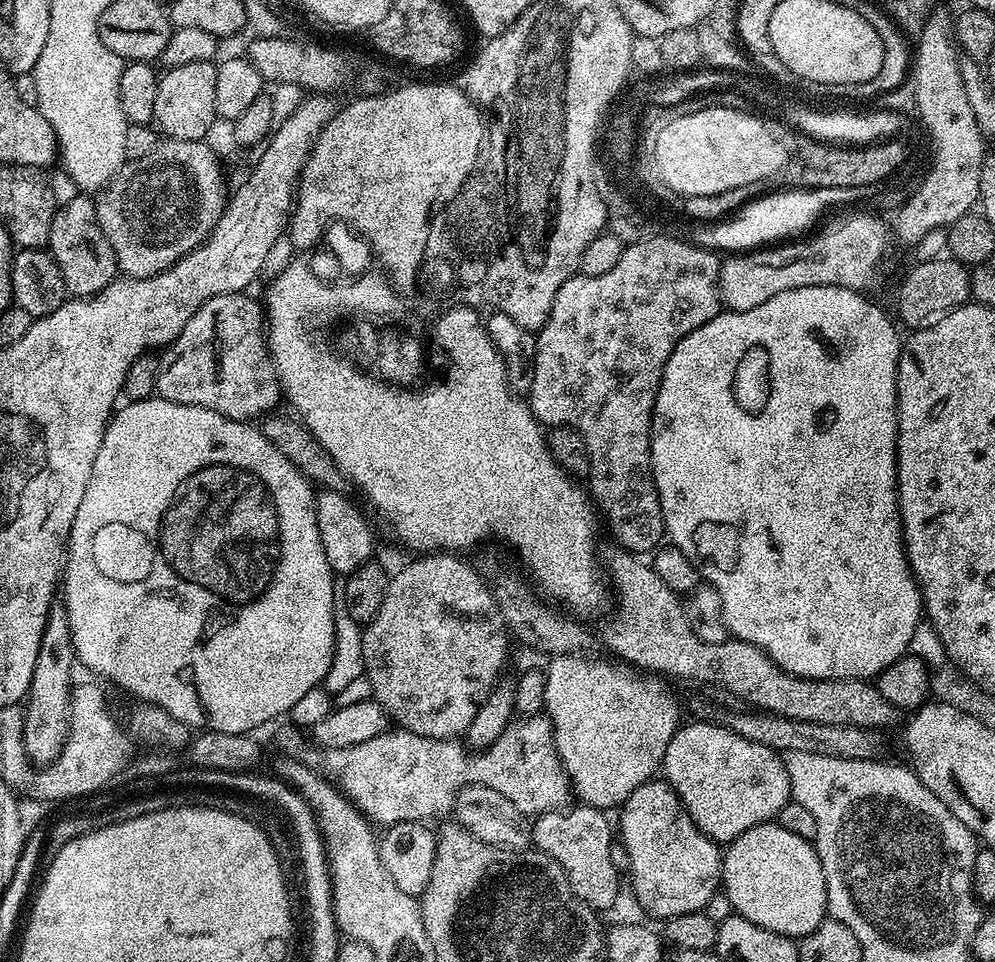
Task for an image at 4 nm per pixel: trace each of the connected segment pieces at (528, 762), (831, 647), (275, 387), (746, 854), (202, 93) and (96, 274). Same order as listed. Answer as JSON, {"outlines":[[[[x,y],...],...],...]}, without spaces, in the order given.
{"outlines":[[[[544,714],[520,718],[508,724],[504,733],[490,747],[479,754],[472,754],[476,756],[464,756],[464,748],[459,739],[435,740],[403,730],[385,730],[366,742],[358,742],[358,746],[325,748],[321,751],[319,747],[309,743],[301,729],[295,726],[287,727],[276,736],[277,742],[280,743],[279,751],[285,756],[293,756],[294,759],[319,769],[376,826],[411,820],[432,822],[435,816],[440,816],[443,812],[451,813],[455,809],[456,795],[467,784],[481,784],[490,786],[490,790],[498,790],[498,794],[510,798],[510,802],[514,802],[514,806],[518,806],[518,810],[522,810],[529,818],[538,817],[543,812],[563,809],[574,796],[572,784],[558,758],[552,721]]],[[[806,286],[798,290],[786,290],[770,298],[770,302],[762,302],[762,306],[754,306],[754,310],[721,311],[720,315],[706,322],[706,326],[698,326],[698,330],[686,334],[686,338],[682,338],[678,346],[674,346],[664,367],[652,411],[652,473],[662,506],[667,539],[675,547],[680,548],[682,554],[689,556],[698,565],[701,577],[718,590],[724,611],[724,621],[729,633],[735,639],[758,646],[782,670],[811,680],[871,681],[879,676],[882,670],[886,670],[886,666],[890,666],[898,657],[909,651],[915,627],[922,621],[922,588],[917,584],[916,577],[912,574],[912,566],[908,563],[908,555],[904,552],[904,527],[900,525],[900,497],[896,494],[896,371],[900,361],[902,336],[896,333],[897,325],[894,320],[892,325],[891,318],[874,301],[867,300],[868,298],[865,293],[855,292],[849,288]]],[[[227,292],[221,296],[210,298],[186,322],[182,334],[173,344],[163,349],[160,356],[160,369],[156,392],[159,399],[202,406],[206,410],[214,410],[231,420],[255,421],[273,411],[276,403],[281,403],[282,389],[280,378],[276,374],[276,363],[268,350],[266,339],[266,312],[254,297],[244,292]]],[[[775,822],[754,826],[750,830],[746,830],[746,834],[742,834],[732,841],[731,844],[727,845],[726,851],[722,856],[722,890],[730,898],[735,915],[744,916],[750,922],[754,922],[774,934],[782,934],[783,936],[791,936],[793,938],[808,936],[824,921],[828,912],[828,887],[826,886],[826,878],[822,870],[822,862],[818,858],[813,841],[798,838],[798,834],[790,834],[790,830],[782,830],[782,826]]],[[[202,58],[198,62],[186,62],[182,66],[167,69],[160,76],[158,95],[154,101],[155,127],[169,140],[204,140],[207,132],[212,128],[212,123],[217,123],[218,120],[214,106],[217,83],[216,64],[208,58]]],[[[75,194],[68,201],[61,203],[54,214],[54,222],[50,222],[50,238],[47,251],[51,252],[54,262],[58,262],[58,270],[62,270],[64,284],[73,297],[96,296],[110,286],[112,280],[117,279],[118,269],[114,250],[110,242],[106,242],[106,234],[102,234],[102,226],[98,226],[96,200],[88,194]]]]}

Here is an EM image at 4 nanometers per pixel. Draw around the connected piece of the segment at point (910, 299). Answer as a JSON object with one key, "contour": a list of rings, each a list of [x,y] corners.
{"contour":[[[953,258],[946,260],[924,260],[921,264],[916,264],[904,276],[904,281],[900,284],[900,289],[896,292],[896,308],[900,311],[899,323],[905,324],[908,330],[934,326],[934,322],[942,322],[946,314],[958,310],[964,304],[969,303],[972,294],[972,278],[969,269],[960,261]]]}

